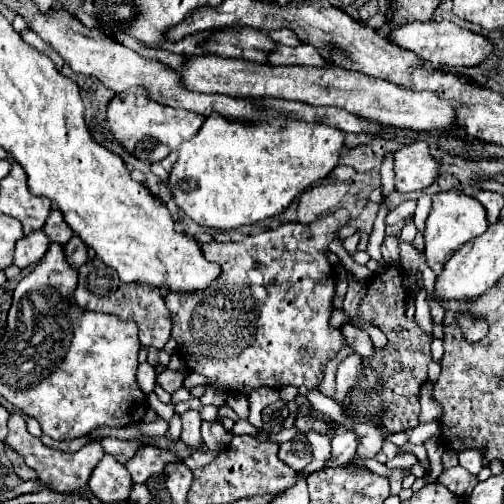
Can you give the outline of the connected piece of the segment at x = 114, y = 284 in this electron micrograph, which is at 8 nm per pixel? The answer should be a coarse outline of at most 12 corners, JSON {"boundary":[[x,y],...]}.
{"boundary":[[98,258],[78,268],[76,304],[134,320],[142,346],[170,338],[160,292],[122,284]]}

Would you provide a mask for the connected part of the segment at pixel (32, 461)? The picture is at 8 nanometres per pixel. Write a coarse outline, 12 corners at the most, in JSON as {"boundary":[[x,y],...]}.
{"boundary":[[12,414],[6,444],[46,488],[72,494],[88,484],[104,450],[48,448]]}

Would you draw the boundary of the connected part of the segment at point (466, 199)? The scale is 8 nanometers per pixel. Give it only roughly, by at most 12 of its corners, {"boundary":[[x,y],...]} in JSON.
{"boundary":[[462,190],[434,194],[424,256],[446,260],[488,228],[486,210]]}

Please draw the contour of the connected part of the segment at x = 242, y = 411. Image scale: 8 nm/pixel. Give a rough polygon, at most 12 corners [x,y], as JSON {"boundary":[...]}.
{"boundary":[[229,394],[226,404],[239,418],[248,418],[245,396]]}

